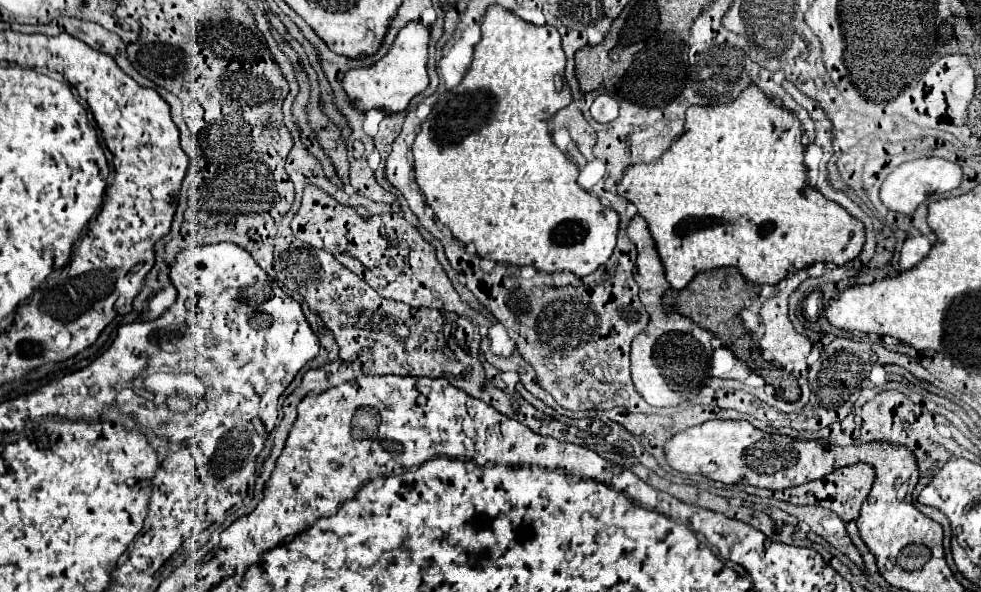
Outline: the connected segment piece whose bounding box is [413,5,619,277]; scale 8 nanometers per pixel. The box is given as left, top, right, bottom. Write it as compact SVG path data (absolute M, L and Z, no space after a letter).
M491 5L481 25L483 39L475 45L473 63L463 81L447 91L421 125L413 143L415 181L435 211L437 219L451 229L461 243L473 243L483 259L511 265L531 265L539 271L571 271L573 275L595 273L617 245L619 213L599 203L579 183L579 169L553 143L547 119L571 103L565 83L565 53L555 27L533 25L515 13Z

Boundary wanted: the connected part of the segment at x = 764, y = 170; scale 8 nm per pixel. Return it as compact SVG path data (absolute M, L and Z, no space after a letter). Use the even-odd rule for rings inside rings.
M749 85L745 91L741 91L741 95L727 103L727 105L709 105L709 107L701 107L701 105L693 105L687 109L687 121L685 121L685 133L671 145L669 153L665 153L659 161L655 163L639 163L639 165L631 165L623 179L619 181L619 195L625 197L627 201L631 201L637 211L643 215L643 219L649 225L649 231L657 243L661 261L665 265L665 273L667 273L667 281L671 283L673 289L683 289L689 285L689 281L707 269L715 269L715 267L725 267L725 265L733 265L737 267L745 279L759 283L759 285L777 285L781 279L793 275L799 269L805 269L805 265L817 263L817 261L825 261L825 263L835 263L835 265L845 265L847 261L853 261L855 257L859 257L859 253L863 251L865 245L865 227L861 221L857 221L855 217L851 217L851 213L847 213L845 207L841 207L835 201L827 201L815 187L809 185L807 181L807 167L805 167L805 147L801 143L803 131L801 131L801 121L797 117L795 111L785 109L783 105L775 105L771 97L767 97L757 85Z

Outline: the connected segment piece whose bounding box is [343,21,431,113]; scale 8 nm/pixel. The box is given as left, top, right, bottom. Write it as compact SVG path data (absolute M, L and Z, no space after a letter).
M409 21L405 27L399 29L395 41L391 43L385 57L373 63L369 69L351 69L347 71L347 79L343 81L343 89L351 101L363 109L385 109L389 113L403 111L409 101L427 89L429 75L427 75L427 47L429 47L431 31L421 21Z

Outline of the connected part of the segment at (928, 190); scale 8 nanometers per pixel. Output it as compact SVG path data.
M919 157L919 159L913 159L913 161L907 161L907 163L899 165L883 181L883 185L881 185L881 201L891 211L911 215L935 191L947 193L947 191L957 189L961 185L961 179L963 179L963 169L957 163L951 163L951 161L941 159L941 157Z

